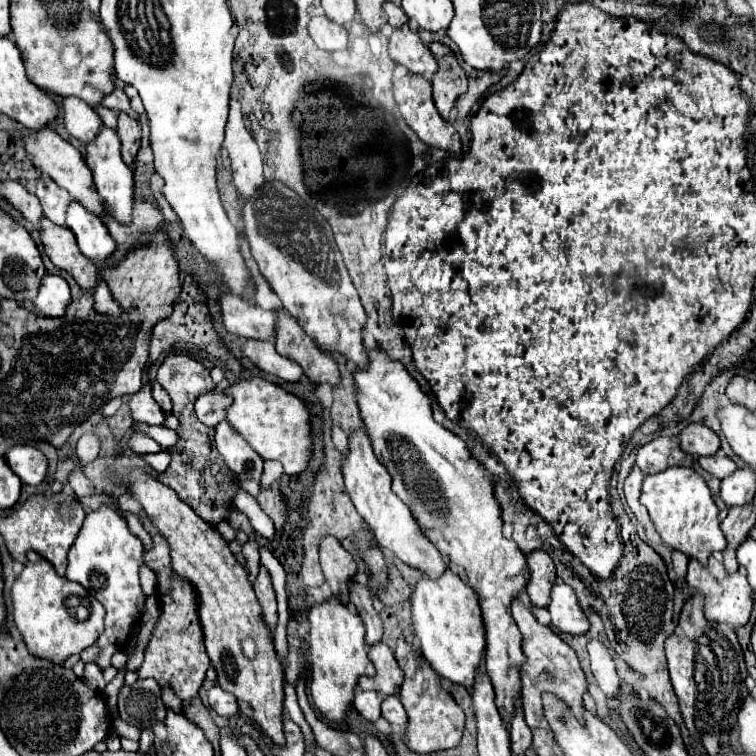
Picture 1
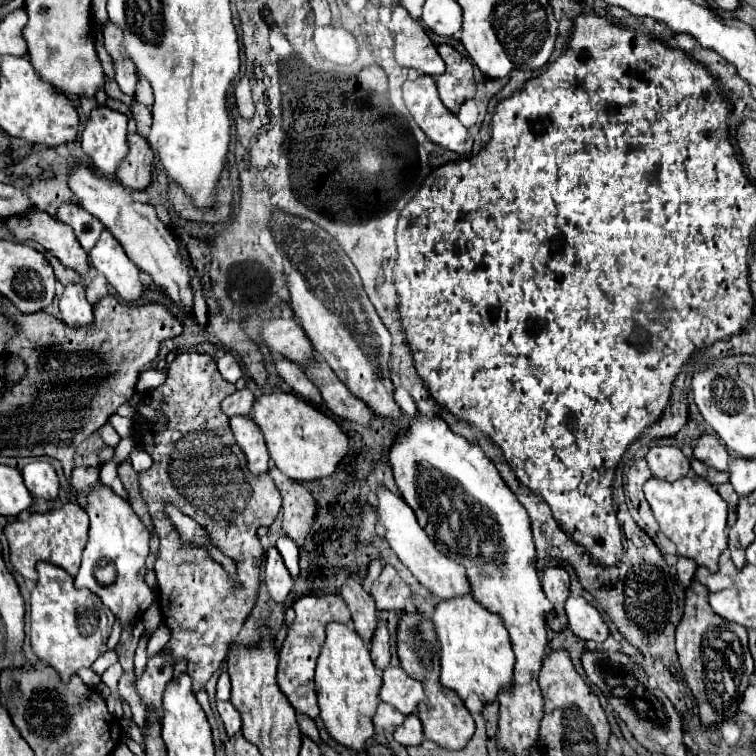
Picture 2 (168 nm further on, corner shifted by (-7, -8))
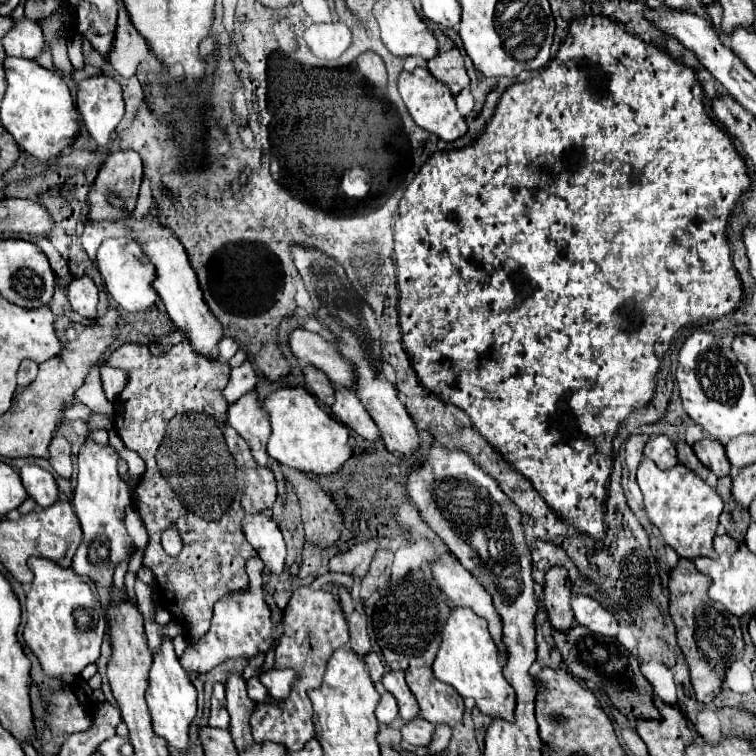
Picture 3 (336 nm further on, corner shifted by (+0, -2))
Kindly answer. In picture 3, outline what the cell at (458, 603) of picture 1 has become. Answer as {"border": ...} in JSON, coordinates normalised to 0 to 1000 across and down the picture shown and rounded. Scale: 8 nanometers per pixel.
{"border":[[[602,804],[589,825],[586,847],[573,876],[573,892],[578,899],[599,907],[612,923],[626,923],[636,944],[649,950],[679,952],[681,915],[665,897],[665,878],[660,860],[644,833],[644,823],[634,817],[623,804]]]}

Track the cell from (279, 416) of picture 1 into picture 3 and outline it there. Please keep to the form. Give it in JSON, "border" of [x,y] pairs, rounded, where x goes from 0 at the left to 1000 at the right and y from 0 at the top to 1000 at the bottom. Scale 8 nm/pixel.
{"border":[[[372,513],[351,529],[348,540],[356,545],[361,566],[353,598],[369,614],[398,624],[440,627],[464,606],[467,593],[462,587],[462,569],[446,553],[433,548],[403,513]]]}

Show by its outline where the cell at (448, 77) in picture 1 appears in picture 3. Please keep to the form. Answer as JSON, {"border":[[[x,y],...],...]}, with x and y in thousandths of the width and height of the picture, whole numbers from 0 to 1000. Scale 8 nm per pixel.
{"border":[[[578,42],[578,53],[581,53],[581,71],[565,82],[565,90],[581,108],[597,116],[599,127],[604,127],[607,119],[620,114],[620,101],[612,87],[612,74],[586,42]]]}

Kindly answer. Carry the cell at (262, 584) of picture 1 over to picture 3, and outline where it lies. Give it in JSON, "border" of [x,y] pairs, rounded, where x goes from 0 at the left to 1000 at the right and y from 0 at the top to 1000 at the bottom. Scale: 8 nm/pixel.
{"border":[[[329,680],[329,685],[324,685],[319,693],[327,717],[332,717],[340,733],[348,738],[351,751],[369,759],[377,743],[377,717],[366,693],[351,680]]]}

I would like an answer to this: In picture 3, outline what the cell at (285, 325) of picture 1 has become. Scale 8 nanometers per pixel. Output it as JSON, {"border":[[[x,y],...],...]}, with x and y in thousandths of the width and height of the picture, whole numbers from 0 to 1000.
{"border":[[[446,513],[443,519],[443,534],[440,534],[440,548],[464,569],[470,569],[475,577],[480,577],[488,585],[501,582],[501,566],[472,526],[470,519],[462,519],[456,513]]]}

